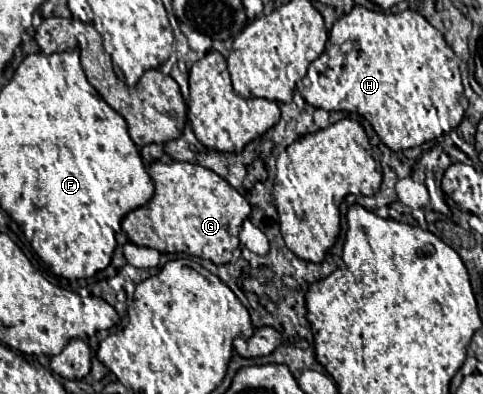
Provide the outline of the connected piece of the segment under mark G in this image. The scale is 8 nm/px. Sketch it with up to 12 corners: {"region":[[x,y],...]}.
{"region":[[153,161],[155,193],[121,229],[215,265],[249,201],[211,169]]}

